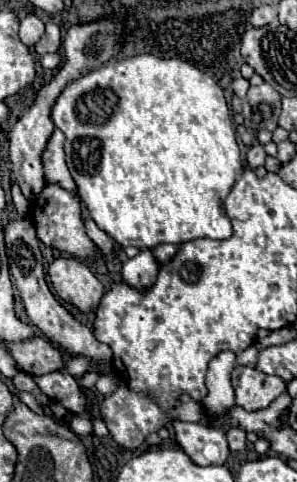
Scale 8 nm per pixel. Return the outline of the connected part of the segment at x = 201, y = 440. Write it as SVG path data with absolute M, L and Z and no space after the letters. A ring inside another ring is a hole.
M173 422L175 438L187 456L199 466L223 464L229 456L229 446L223 430L207 428L201 424Z

